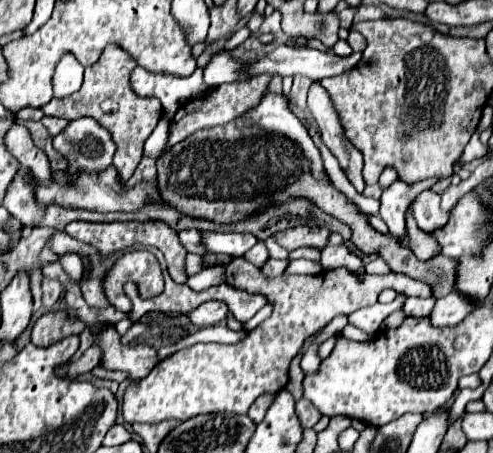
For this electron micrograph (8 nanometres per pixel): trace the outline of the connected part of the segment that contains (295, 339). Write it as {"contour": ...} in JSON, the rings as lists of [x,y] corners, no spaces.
{"contour":[[[235,259],[226,267],[226,283],[251,293],[263,293],[273,305],[273,313],[249,337],[235,345],[197,343],[159,361],[153,371],[137,385],[129,385],[123,399],[123,417],[127,423],[161,423],[167,419],[185,421],[203,413],[247,413],[251,403],[265,393],[281,391],[289,381],[289,363],[299,353],[303,341],[323,329],[335,315],[351,315],[361,307],[375,305],[379,293],[387,287],[409,297],[433,297],[427,283],[409,279],[409,275],[393,273],[369,275],[359,279],[349,269],[321,271],[317,275],[279,275],[267,279],[261,271],[245,261]]]}

